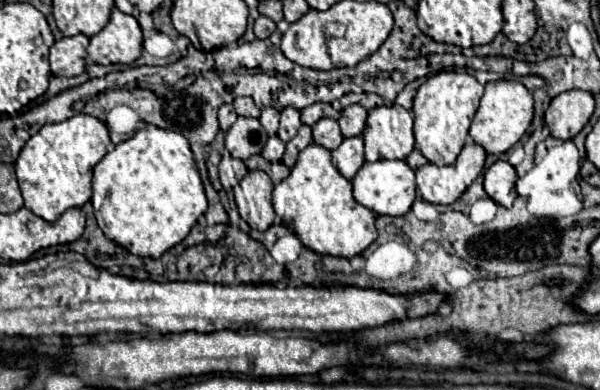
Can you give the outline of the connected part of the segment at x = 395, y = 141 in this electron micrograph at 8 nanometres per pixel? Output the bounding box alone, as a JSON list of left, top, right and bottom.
[362,105,414,161]

